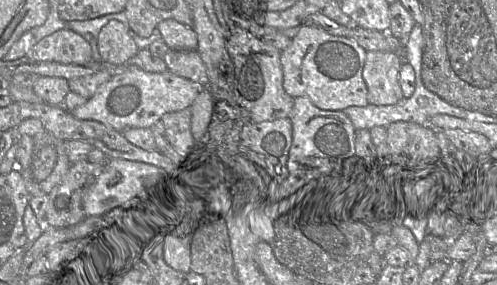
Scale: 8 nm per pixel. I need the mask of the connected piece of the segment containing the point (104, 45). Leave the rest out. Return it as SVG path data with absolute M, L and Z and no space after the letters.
M115 18L99 28L95 42L100 59L117 65L127 64L139 49L128 27Z

